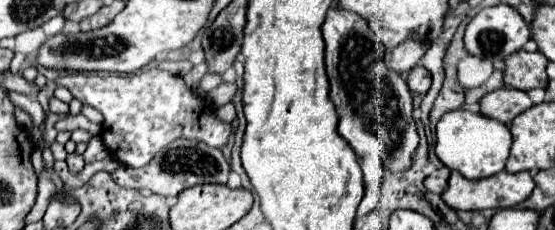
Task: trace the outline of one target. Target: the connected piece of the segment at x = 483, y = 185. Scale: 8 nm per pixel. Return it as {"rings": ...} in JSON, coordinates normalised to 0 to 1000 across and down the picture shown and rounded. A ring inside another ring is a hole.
{"rings":[[[813,743],[809,770],[809,813],[798,839],[798,874],[813,900],[813,909],[831,909],[831,917],[863,917],[863,909],[910,909],[910,900],[928,900],[939,874],[946,874],[957,830],[960,830],[964,796],[953,761],[953,743],[935,743],[935,752],[914,752],[903,743],[888,770],[874,770],[874,778],[838,778],[831,752]]]}

